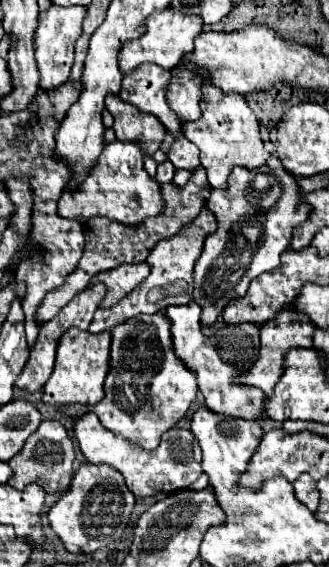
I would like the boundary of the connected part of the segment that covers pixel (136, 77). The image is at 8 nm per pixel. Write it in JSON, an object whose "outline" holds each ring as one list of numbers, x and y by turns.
{"outline":[[141,64,137,70,123,78,121,86,121,100,135,104,137,108,155,114,165,129,175,140,181,136,181,120,167,104,167,86,171,80,171,72,163,70,157,64]]}

